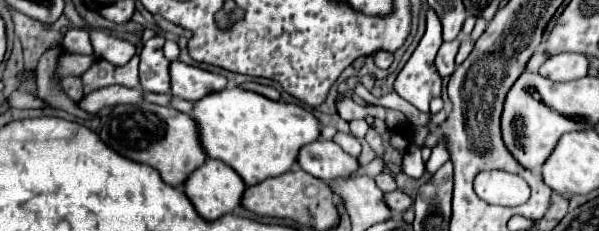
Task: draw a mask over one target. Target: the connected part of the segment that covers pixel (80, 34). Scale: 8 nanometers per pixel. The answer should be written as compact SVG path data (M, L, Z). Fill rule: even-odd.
M69 29L65 33L63 45L69 53L85 53L85 55L93 55L93 47L89 41L89 33L85 29Z

